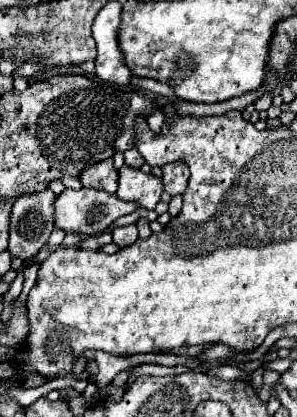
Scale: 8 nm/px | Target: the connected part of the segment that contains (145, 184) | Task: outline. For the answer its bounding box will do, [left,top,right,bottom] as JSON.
[117,165,163,209]

